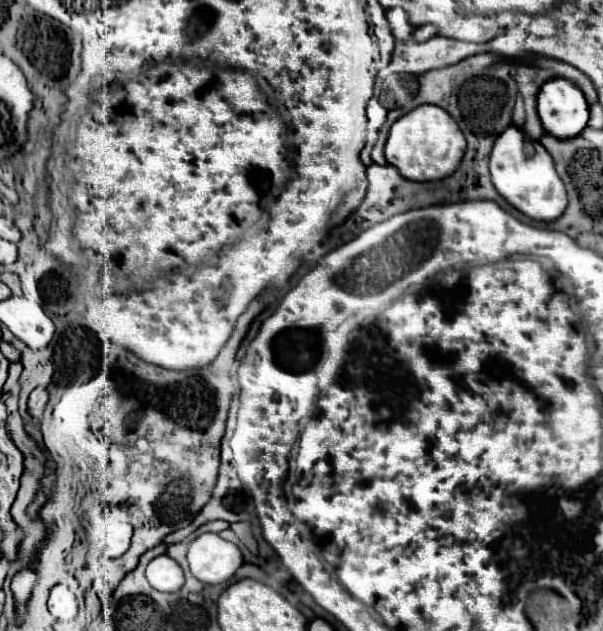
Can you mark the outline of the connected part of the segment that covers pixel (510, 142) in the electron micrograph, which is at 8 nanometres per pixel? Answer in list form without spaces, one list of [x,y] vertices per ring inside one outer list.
[[[508,126],[494,144],[494,150],[490,154],[490,174],[492,174],[492,184],[496,186],[498,194],[506,198],[510,206],[520,210],[524,216],[532,220],[542,220],[542,222],[552,222],[556,220],[568,206],[566,198],[566,188],[560,182],[550,154],[544,150],[542,144],[534,142],[536,154],[532,158],[524,156],[524,142],[526,134],[516,128]]]

